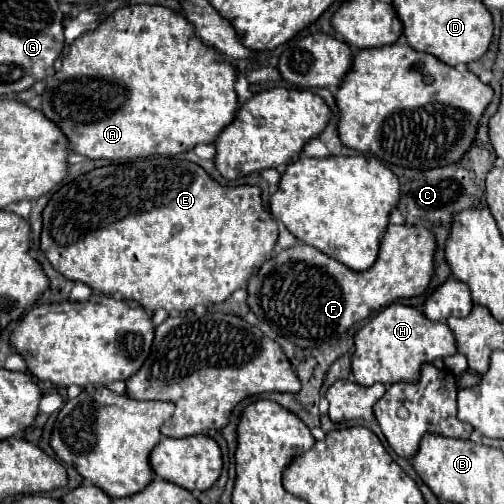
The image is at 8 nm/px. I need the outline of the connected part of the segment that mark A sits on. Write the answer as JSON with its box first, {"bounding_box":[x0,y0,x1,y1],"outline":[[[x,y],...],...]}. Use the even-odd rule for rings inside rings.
{"bounding_box":[42,6,238,160],"outline":[[[126,6],[116,10],[112,16],[108,16],[94,32],[86,32],[82,38],[74,40],[70,46],[68,56],[62,58],[62,68],[56,72],[56,76],[52,78],[52,82],[48,82],[46,92],[42,94],[42,112],[44,116],[48,116],[52,122],[56,122],[62,132],[68,136],[70,140],[70,148],[86,158],[92,160],[106,159],[114,160],[136,160],[137,158],[146,158],[146,156],[154,156],[154,154],[162,154],[162,156],[176,156],[182,152],[192,150],[196,144],[212,144],[216,140],[216,136],[220,136],[222,128],[226,128],[228,124],[232,124],[232,118],[238,112],[238,94],[234,90],[238,80],[238,68],[234,62],[226,60],[218,50],[214,50],[212,46],[204,44],[198,36],[196,36],[196,28],[192,28],[192,24],[186,20],[186,16],[164,8],[164,6]]]}

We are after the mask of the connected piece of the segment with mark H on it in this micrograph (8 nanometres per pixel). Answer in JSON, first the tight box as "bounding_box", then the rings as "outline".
{"bounding_box":[352,304,458,386],"outline":[[[404,304],[382,308],[356,334],[356,352],[352,356],[352,374],[358,384],[372,386],[376,382],[392,386],[396,382],[420,380],[422,364],[432,364],[436,358],[458,354],[456,340],[446,322],[432,322],[420,310]]]}

